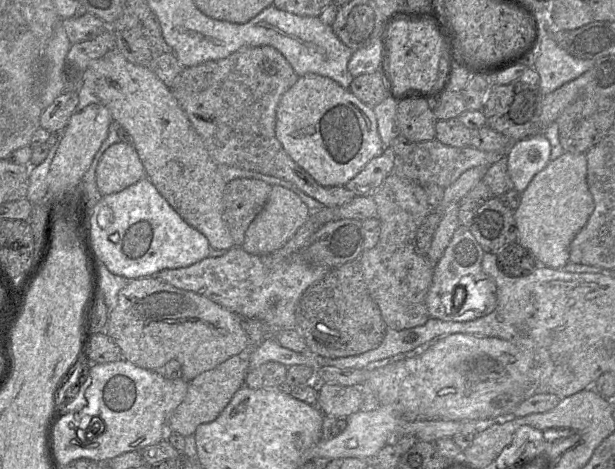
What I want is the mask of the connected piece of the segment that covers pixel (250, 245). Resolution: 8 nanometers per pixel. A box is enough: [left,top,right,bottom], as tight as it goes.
[242,185,311,255]

